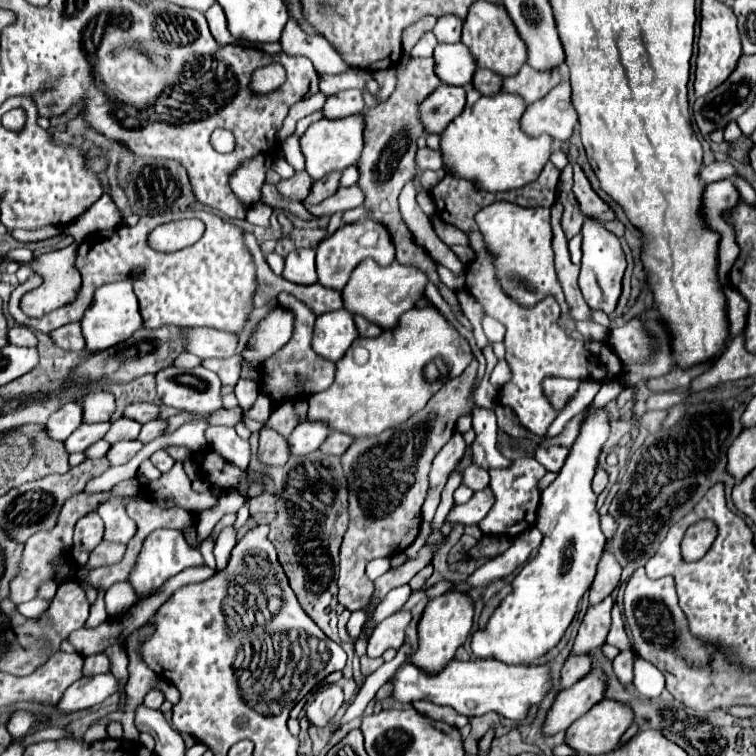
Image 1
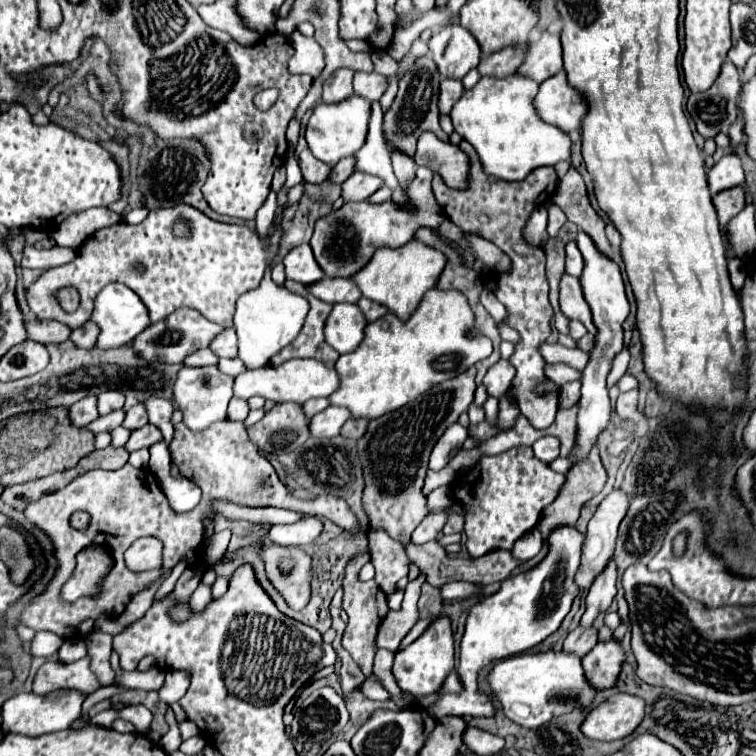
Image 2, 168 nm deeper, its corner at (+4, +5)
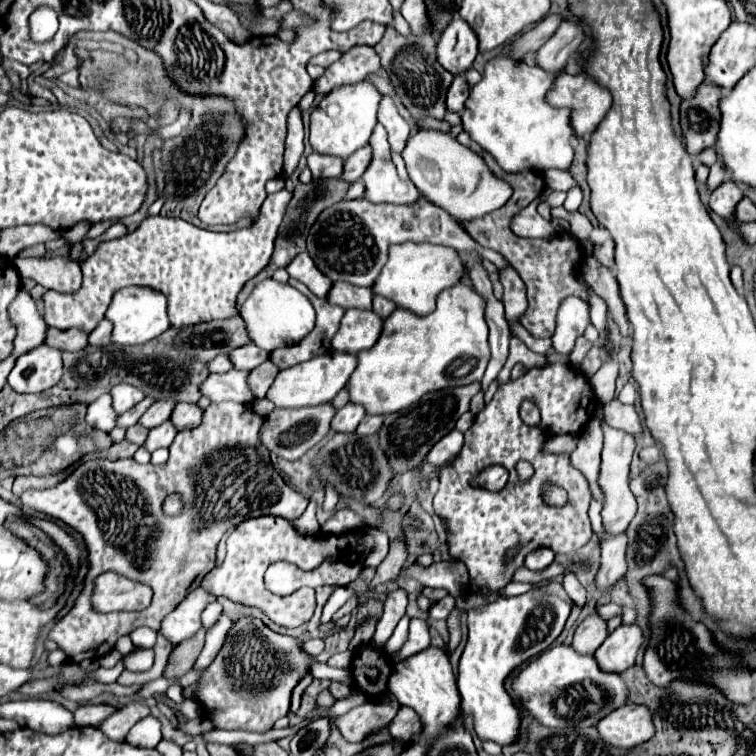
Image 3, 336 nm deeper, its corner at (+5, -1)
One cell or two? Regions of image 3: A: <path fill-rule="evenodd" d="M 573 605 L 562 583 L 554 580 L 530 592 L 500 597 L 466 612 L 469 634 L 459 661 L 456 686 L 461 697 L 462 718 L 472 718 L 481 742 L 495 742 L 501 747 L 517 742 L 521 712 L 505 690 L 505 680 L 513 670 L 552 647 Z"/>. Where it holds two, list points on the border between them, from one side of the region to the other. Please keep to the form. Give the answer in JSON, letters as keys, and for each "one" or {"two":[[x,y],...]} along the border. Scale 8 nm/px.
{"A":"one"}

